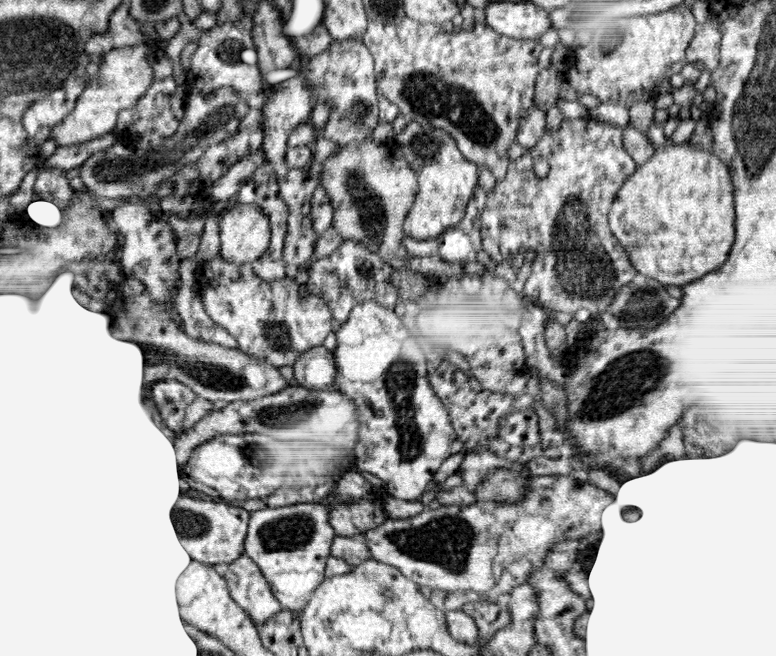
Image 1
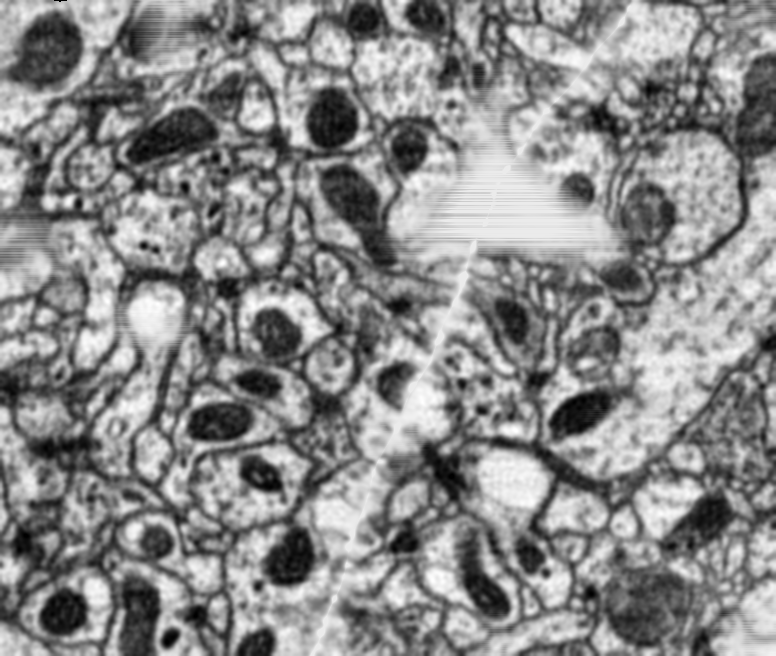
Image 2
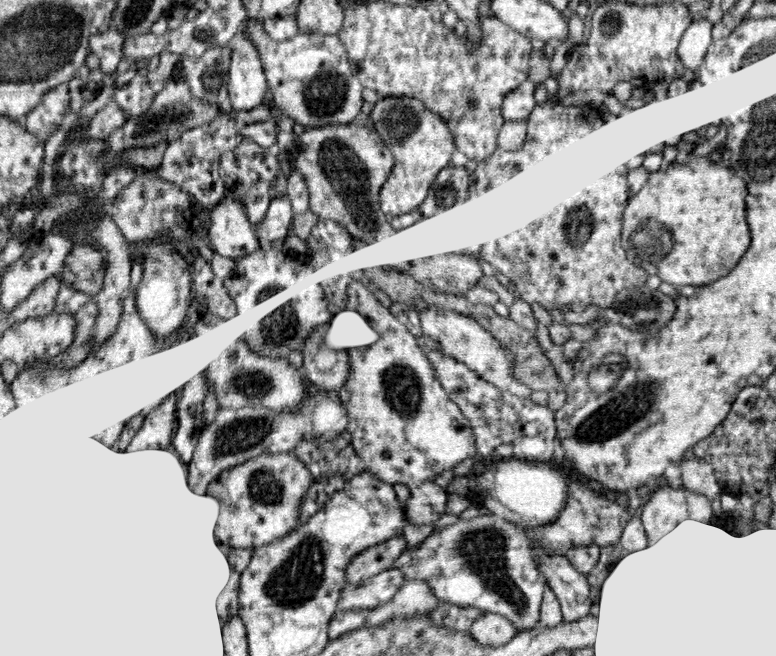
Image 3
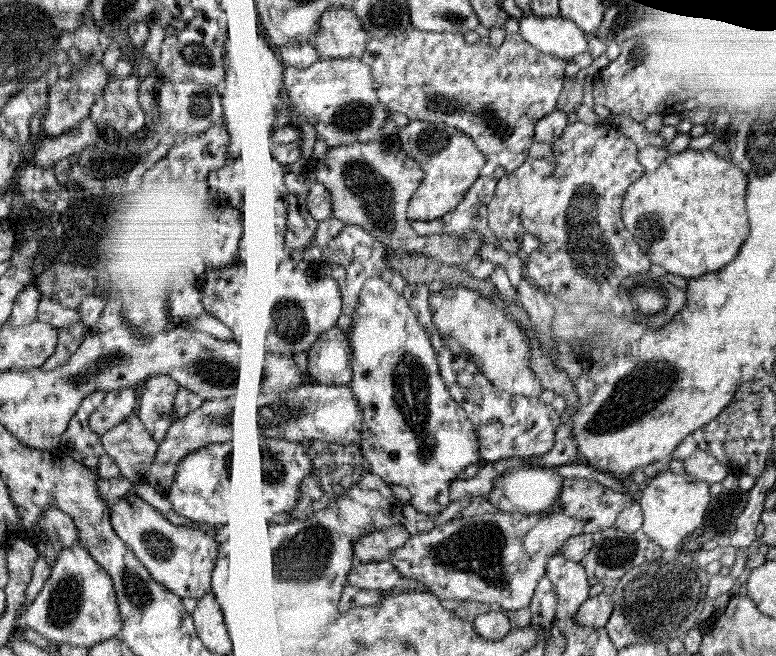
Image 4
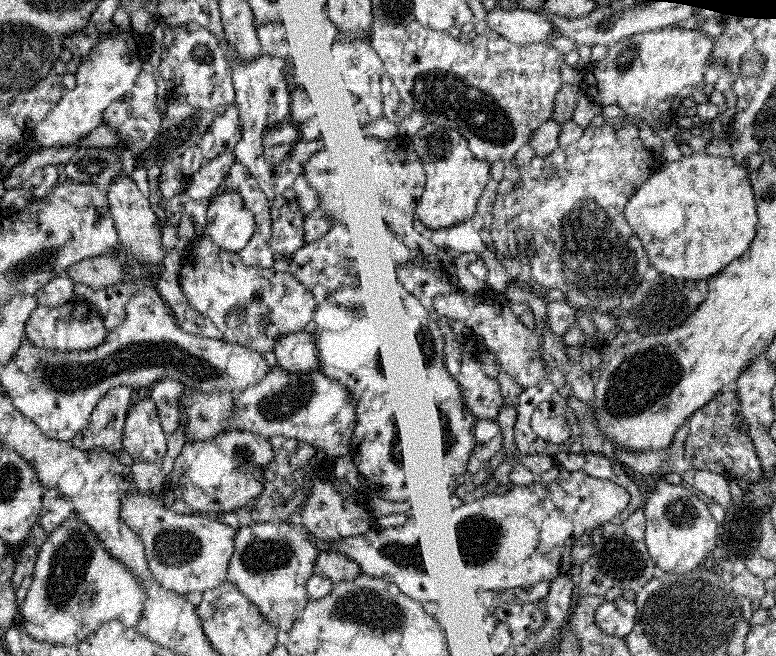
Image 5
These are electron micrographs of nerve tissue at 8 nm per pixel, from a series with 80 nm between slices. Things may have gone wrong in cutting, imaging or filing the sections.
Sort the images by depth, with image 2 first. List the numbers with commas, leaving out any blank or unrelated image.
2, 3, 4, 1, 5

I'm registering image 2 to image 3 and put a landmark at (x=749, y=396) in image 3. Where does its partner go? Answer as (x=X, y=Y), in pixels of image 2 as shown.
(x=734, y=382)

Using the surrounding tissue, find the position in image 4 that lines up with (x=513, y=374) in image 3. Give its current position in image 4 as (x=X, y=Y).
(x=515, y=368)

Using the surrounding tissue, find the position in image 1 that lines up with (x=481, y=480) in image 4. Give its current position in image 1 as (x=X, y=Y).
(x=455, y=472)

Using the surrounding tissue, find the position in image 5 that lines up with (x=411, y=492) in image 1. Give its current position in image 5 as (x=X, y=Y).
(x=403, y=495)

